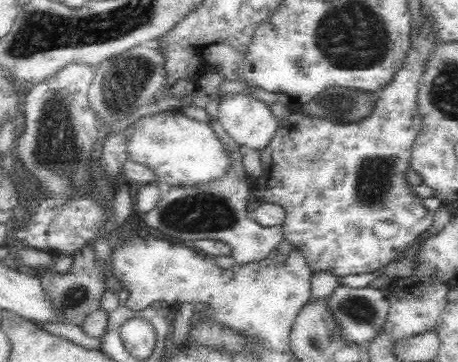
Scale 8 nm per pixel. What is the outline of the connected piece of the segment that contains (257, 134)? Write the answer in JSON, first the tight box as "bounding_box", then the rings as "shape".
{"bounding_box":[219,95,281,155],"shape":[[[235,95],[233,99],[223,97],[219,105],[219,125],[245,155],[267,149],[281,127],[267,103],[243,95]]]}

